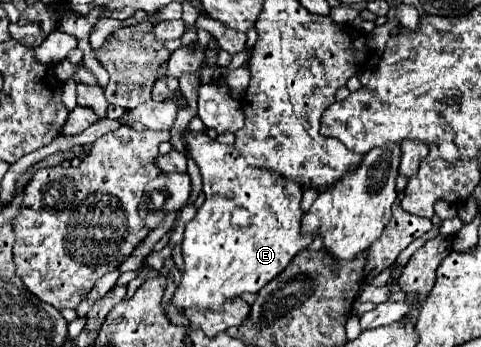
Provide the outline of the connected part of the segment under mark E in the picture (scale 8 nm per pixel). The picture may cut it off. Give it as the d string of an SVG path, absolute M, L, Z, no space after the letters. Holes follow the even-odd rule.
M181 132L181 142L185 146L185 152L197 162L201 176L203 176L203 192L205 202L197 210L197 216L187 222L185 234L183 234L183 260L185 268L181 272L181 280L175 288L175 294L171 298L171 304L183 312L191 306L201 310L221 310L221 306L227 300L239 298L245 292L257 294L265 284L269 284L275 276L283 272L283 268L293 260L293 256L301 250L305 250L315 236L301 234L301 194L297 182L291 182L287 178L281 178L279 174L251 168L241 154L233 146L221 144L217 140L211 140L205 132ZM245 208L249 212L249 224L233 224L233 210Z

